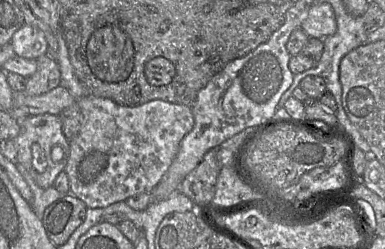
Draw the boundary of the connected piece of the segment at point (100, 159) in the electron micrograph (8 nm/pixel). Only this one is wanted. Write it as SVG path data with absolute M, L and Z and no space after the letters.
M84 96L77 99L76 103L83 115L83 125L79 133L69 141L70 151L64 171L66 172L69 179L70 194L74 195L76 198L84 202L89 209L105 208L117 202L124 202L128 198L141 193L151 193L151 191L158 185L164 174L171 166L178 152L181 141L194 127L194 116L191 107L179 104L172 104L161 100L153 100L137 107L127 107L118 105L109 99Z

